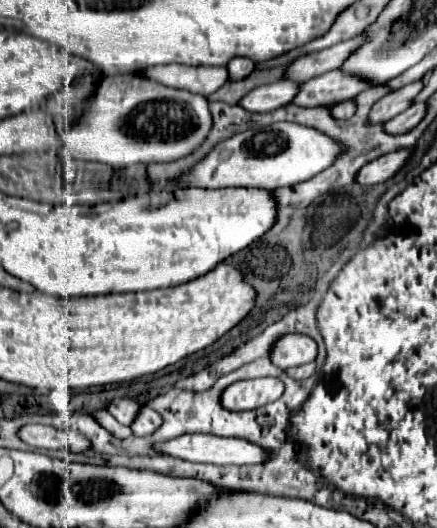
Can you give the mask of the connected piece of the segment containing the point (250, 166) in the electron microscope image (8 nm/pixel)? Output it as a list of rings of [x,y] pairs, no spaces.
[[[273,123],[261,129],[247,129],[221,143],[217,143],[199,163],[175,179],[177,187],[201,187],[201,189],[223,189],[223,187],[255,187],[275,191],[279,187],[295,185],[311,179],[315,173],[327,169],[343,147],[331,141],[317,129],[299,123]]]

